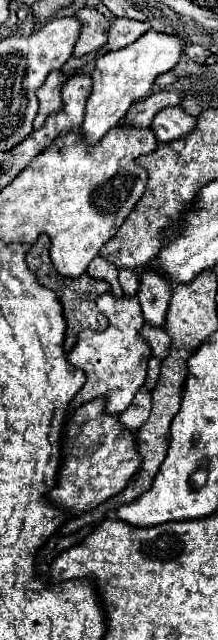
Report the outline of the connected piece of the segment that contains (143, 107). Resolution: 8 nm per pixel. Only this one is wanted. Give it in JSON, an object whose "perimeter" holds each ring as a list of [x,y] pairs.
{"perimeter":[[[163,89],[163,91],[157,91],[157,93],[151,93],[147,95],[143,101],[137,101],[135,105],[131,105],[127,117],[125,117],[125,123],[127,125],[135,125],[135,127],[149,127],[153,117],[165,109],[165,107],[173,107],[173,105],[181,105],[183,97],[187,93],[183,91],[175,91],[175,89]]]}

